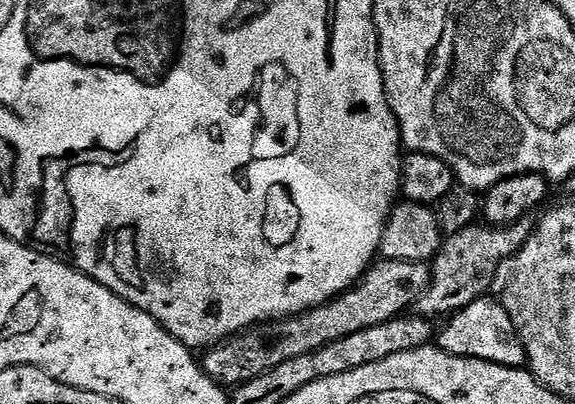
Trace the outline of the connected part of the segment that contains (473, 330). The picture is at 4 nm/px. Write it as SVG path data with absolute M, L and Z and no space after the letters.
M485 296L479 301L468 303L468 307L453 314L443 325L446 326L443 329L441 326L436 345L446 353L496 363L509 369L520 369L527 364L524 343L518 337L508 311L504 311L504 307L496 299Z

